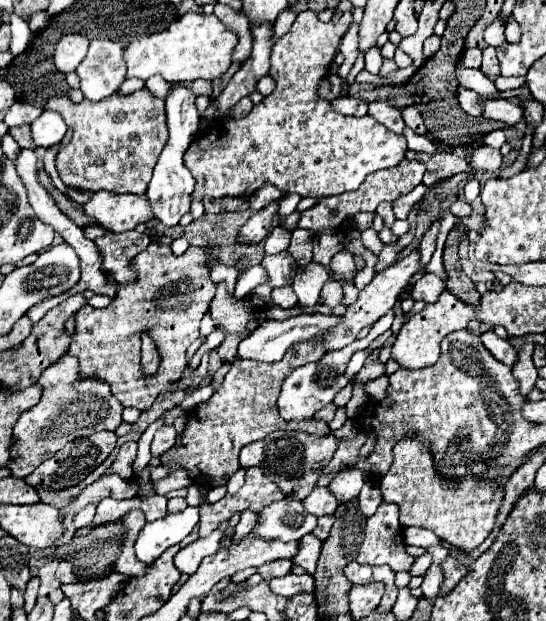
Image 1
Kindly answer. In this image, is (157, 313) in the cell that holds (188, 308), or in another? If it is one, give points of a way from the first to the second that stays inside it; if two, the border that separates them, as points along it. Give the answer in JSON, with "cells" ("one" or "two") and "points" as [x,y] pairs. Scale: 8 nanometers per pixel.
{"cells":"one","points":[[174,314]]}

